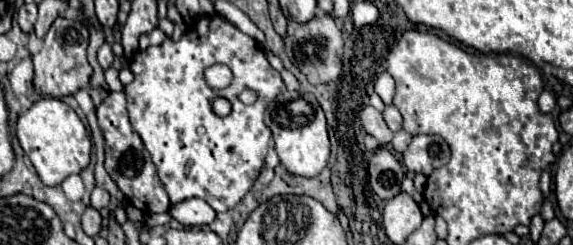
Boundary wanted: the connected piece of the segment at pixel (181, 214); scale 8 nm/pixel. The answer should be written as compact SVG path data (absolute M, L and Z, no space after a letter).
M190 198L180 204L172 204L168 212L182 226L204 226L204 224L212 224L216 218L212 206L208 206L202 198Z

